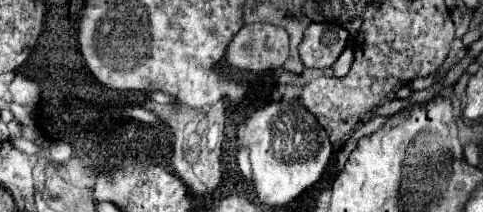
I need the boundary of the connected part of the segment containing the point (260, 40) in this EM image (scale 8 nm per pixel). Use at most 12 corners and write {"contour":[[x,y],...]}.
{"contour":[[246,24],[226,48],[232,70],[276,70],[290,36]]}

